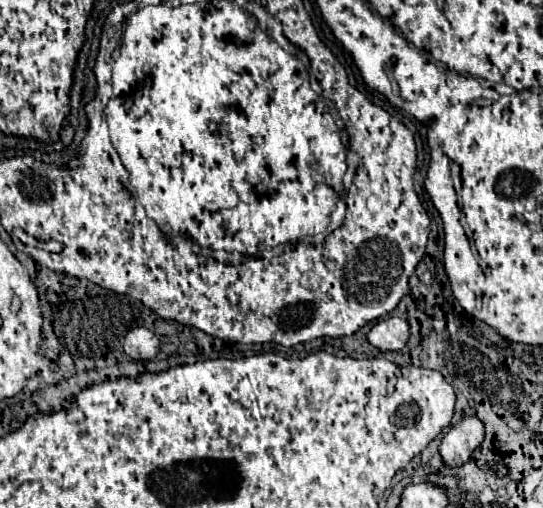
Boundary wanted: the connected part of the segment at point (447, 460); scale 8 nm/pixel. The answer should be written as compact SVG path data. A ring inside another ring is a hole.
M463 418L455 424L439 444L439 454L447 468L463 466L471 460L473 452L481 446L485 428L477 418Z

